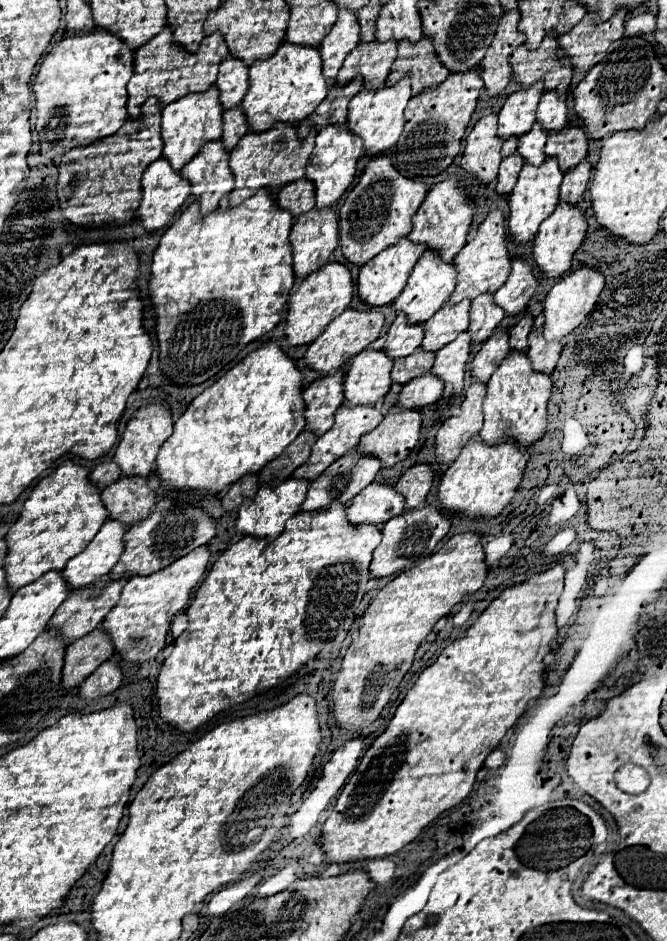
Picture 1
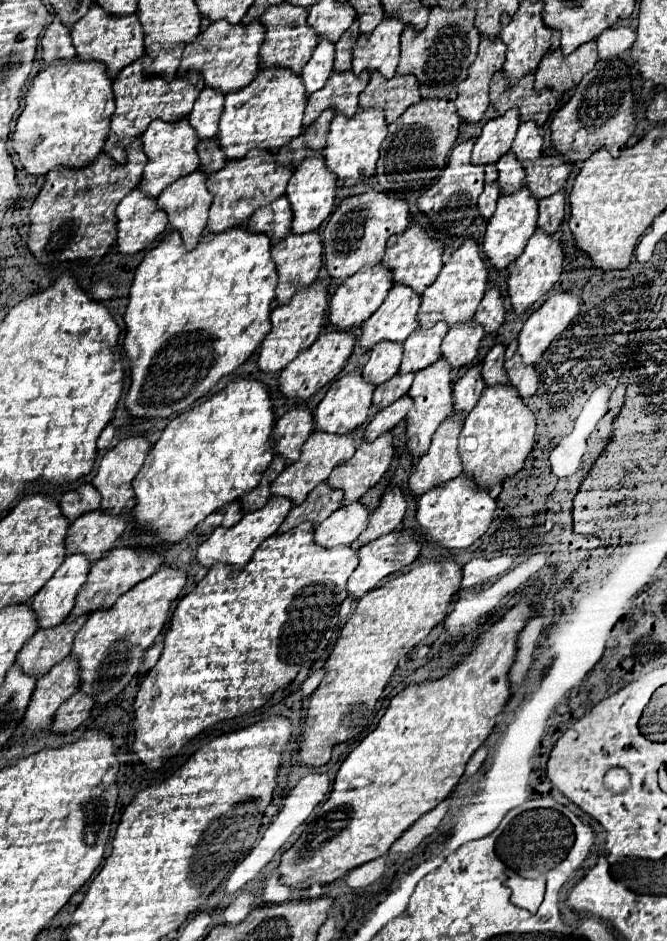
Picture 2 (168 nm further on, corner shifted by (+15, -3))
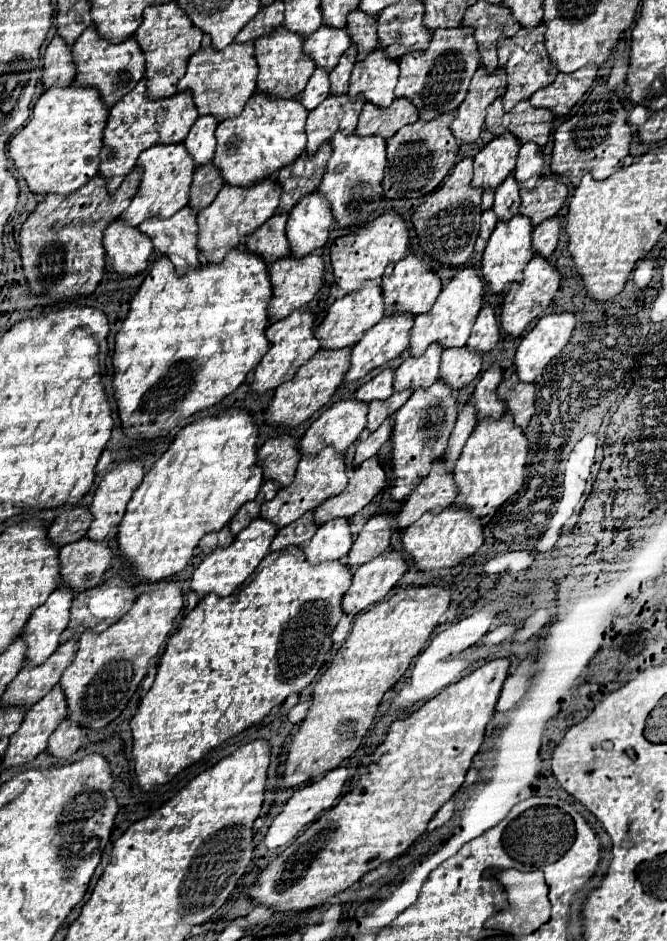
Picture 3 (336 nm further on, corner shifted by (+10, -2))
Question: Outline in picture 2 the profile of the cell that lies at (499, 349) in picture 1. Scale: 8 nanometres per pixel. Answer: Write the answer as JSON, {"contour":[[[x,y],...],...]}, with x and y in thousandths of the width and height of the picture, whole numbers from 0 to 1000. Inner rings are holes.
{"contour":[[[709,388],[700,392],[700,396],[682,407],[679,411],[679,424],[682,430],[679,435],[691,441],[691,445],[697,445],[703,441],[703,437],[715,430],[715,424],[721,422],[727,407],[721,401],[721,388]]]}

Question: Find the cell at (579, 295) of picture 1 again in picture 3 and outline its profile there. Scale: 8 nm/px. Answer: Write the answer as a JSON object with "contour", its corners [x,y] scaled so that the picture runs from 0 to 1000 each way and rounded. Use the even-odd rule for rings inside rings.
{"contour":[[[861,332],[819,334],[807,340],[807,344],[783,359],[771,378],[774,397],[783,406],[801,406],[819,387],[837,378],[837,374],[852,366],[861,344]]]}

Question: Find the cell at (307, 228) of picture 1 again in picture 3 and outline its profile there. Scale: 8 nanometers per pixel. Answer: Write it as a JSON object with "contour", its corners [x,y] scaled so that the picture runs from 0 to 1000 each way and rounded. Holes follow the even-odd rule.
{"contour":[[[468,268],[456,274],[444,274],[444,272],[435,270],[435,272],[420,274],[417,278],[411,278],[405,283],[405,300],[408,300],[408,306],[411,306],[411,315],[408,315],[408,321],[402,325],[405,340],[408,342],[423,340],[438,329],[447,329],[447,327],[459,325],[474,315],[474,310],[480,308],[483,291],[486,291],[486,276],[477,268]]]}

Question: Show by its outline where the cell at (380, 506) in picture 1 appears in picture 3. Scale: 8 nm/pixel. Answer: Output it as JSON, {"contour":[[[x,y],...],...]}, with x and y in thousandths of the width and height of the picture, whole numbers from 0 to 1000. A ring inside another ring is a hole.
{"contour":[[[498,550],[495,555],[486,555],[456,580],[462,597],[513,593],[528,580],[525,559],[525,550]]]}

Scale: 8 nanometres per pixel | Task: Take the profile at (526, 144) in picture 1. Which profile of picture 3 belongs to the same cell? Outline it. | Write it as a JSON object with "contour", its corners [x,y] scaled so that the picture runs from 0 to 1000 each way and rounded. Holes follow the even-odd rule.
{"contour":[[[762,185],[759,193],[744,200],[744,213],[741,213],[741,225],[747,232],[768,232],[780,221],[780,198],[771,185]]]}

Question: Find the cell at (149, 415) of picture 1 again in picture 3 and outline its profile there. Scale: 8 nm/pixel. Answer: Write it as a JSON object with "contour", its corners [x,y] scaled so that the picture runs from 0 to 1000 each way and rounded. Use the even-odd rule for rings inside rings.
{"contour":[[[186,489],[174,499],[156,504],[135,536],[135,544],[141,548],[132,563],[135,572],[162,574],[171,570],[174,559],[186,550],[189,536],[195,533],[198,523],[210,516],[213,508],[216,497],[210,489]]]}

